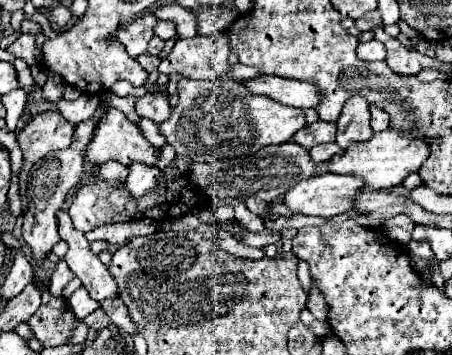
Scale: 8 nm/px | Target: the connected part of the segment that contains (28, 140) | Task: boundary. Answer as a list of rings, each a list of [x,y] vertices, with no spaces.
[[[52,111],[34,117],[18,133],[18,145],[24,153],[24,165],[20,171],[20,199],[22,199],[24,211],[26,211],[26,199],[24,199],[26,173],[46,153],[68,147],[72,143],[72,133],[74,133],[74,127],[60,113],[52,113]]]

